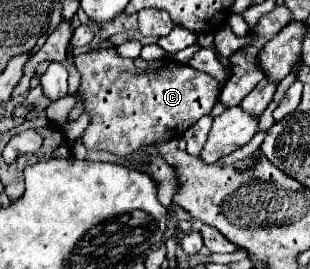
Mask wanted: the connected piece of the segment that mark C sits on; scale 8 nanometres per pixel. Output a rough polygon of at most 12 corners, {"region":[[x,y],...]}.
{"region":[[73,58],[87,150],[181,134],[221,82],[171,58]]}

